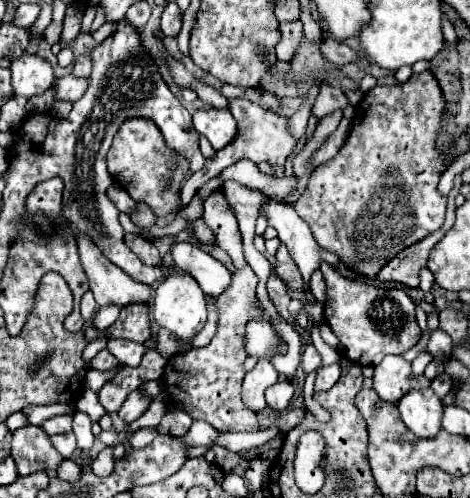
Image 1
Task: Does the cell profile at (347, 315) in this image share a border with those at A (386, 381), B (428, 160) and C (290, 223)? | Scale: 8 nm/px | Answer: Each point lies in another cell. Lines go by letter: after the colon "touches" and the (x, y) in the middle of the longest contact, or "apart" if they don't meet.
A: touches (386, 355)
B: touches (365, 276)
C: touches (326, 262)

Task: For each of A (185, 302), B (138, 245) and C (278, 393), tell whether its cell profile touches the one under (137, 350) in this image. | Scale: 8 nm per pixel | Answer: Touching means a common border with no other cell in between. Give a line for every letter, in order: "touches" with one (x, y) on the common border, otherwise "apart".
A: apart
B: apart
C: apart

